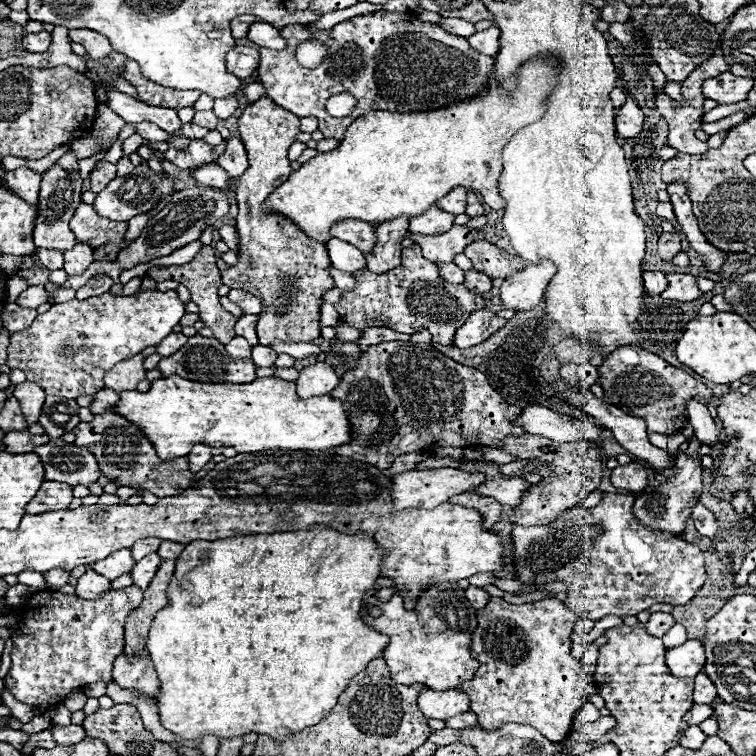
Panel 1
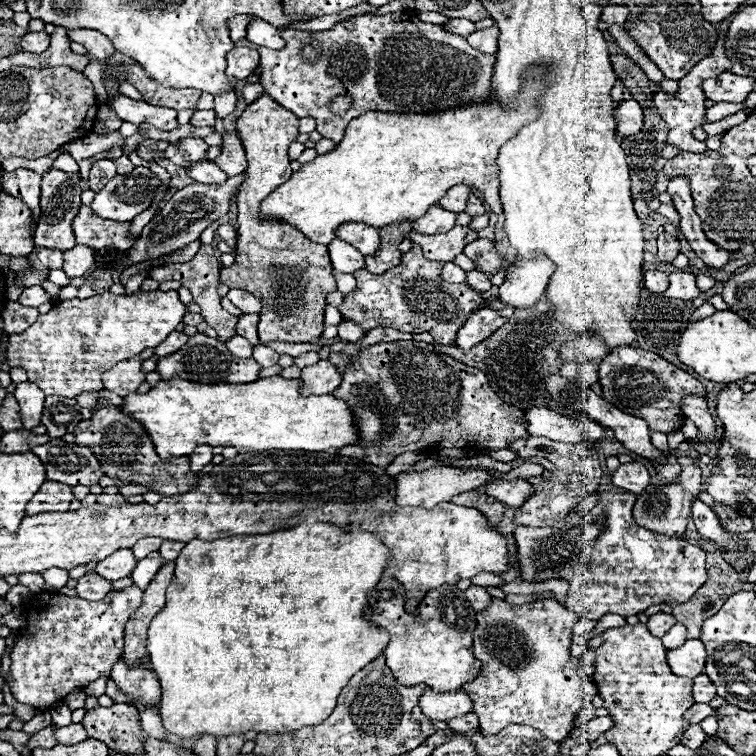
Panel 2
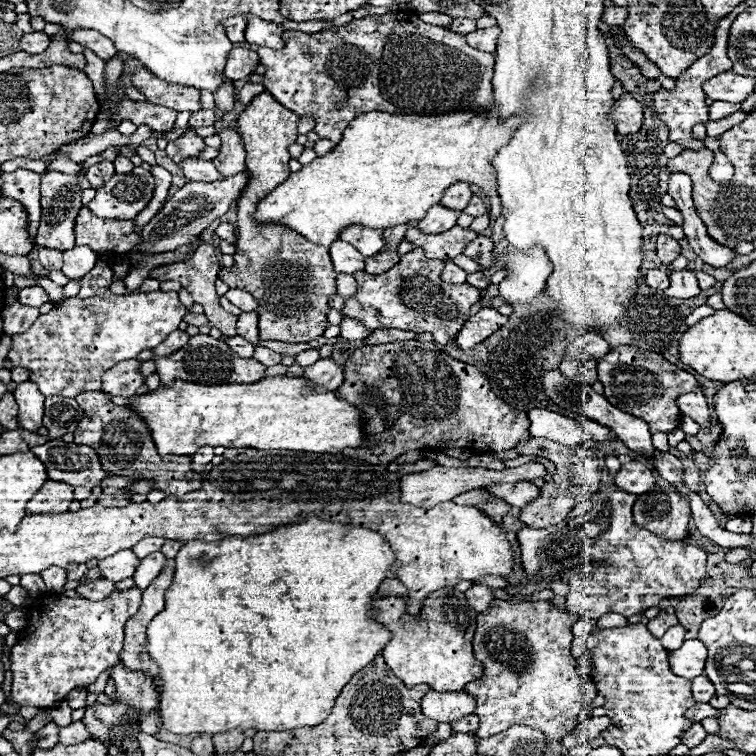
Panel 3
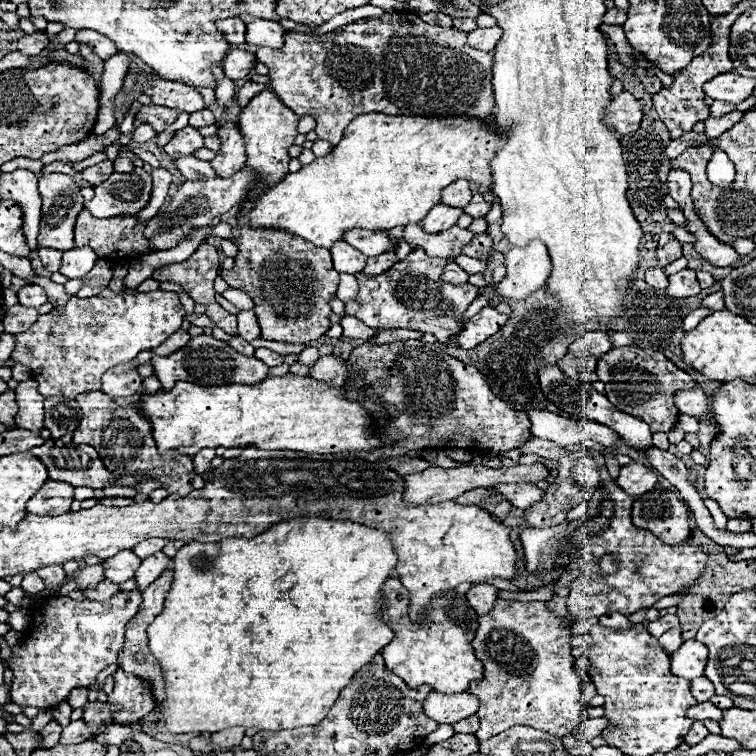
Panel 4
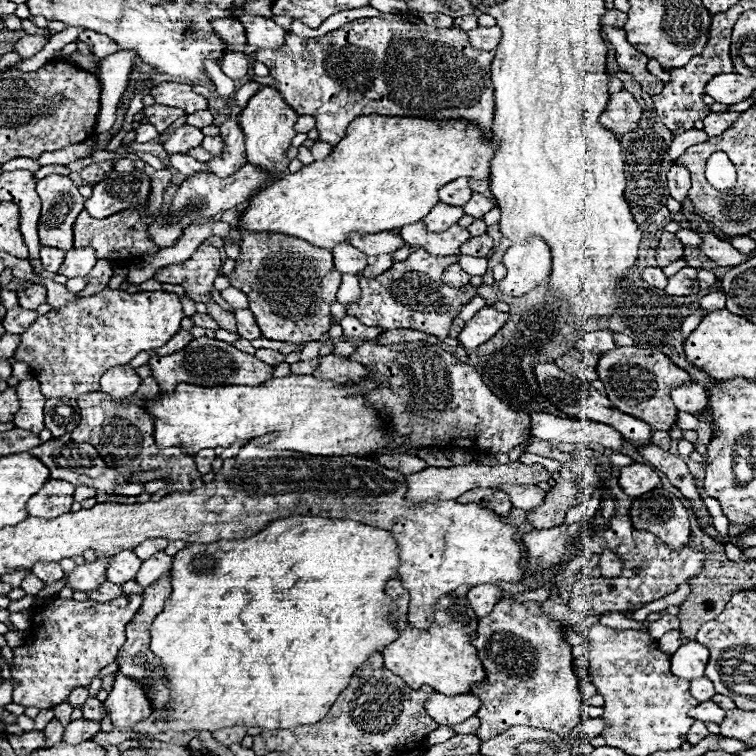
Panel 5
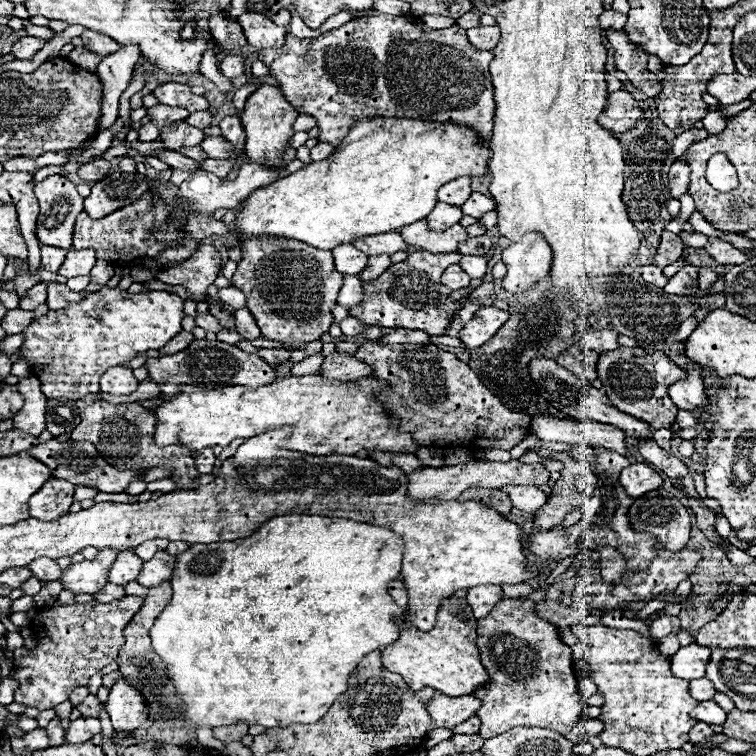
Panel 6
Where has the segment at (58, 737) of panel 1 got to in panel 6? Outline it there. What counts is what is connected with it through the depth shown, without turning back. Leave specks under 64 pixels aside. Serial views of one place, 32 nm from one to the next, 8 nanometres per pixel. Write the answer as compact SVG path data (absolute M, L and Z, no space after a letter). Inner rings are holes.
M78 718L78 720L70 722L70 726L66 730L66 742L68 744L80 744L80 742L90 740L96 734L100 734L100 720L96 720L96 718Z

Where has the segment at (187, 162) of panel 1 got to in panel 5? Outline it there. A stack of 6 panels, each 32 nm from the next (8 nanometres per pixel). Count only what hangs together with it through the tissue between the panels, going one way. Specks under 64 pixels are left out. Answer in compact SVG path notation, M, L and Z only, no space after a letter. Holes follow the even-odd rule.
M184 124L182 128L178 128L178 130L170 136L170 140L164 144L164 148L166 148L166 152L170 152L170 154L184 154L184 152L188 152L190 148L202 146L202 140L204 140L204 136L202 136L202 132L200 132L198 128Z

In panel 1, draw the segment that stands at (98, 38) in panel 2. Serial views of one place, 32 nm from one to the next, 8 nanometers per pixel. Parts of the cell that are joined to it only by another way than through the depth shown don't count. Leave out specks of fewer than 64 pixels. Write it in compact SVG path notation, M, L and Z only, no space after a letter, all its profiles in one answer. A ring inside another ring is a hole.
M68 30L68 36L72 42L82 44L90 58L104 58L112 52L108 38L102 38L102 34L94 34L90 30Z

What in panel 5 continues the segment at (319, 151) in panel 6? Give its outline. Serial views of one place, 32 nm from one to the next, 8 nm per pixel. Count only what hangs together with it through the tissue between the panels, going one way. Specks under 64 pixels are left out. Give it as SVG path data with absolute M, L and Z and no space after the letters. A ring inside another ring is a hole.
M316 140L316 144L310 148L312 150L312 154L314 154L314 160L322 160L322 158L326 158L330 152L332 152L332 144L328 144L328 142L322 142L322 140Z

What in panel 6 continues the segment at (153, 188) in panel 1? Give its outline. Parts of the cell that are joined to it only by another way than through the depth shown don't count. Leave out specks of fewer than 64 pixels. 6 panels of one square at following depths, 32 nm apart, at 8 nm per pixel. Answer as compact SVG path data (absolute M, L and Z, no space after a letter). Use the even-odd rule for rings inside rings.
M114 172L92 186L92 194L84 200L84 210L90 214L90 218L104 218L142 198L148 188L148 176L140 176L138 172Z

